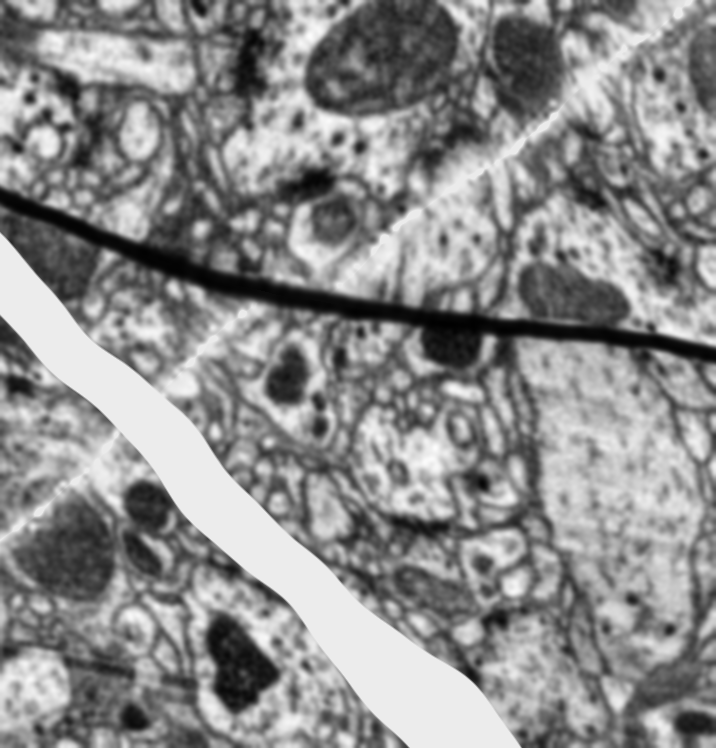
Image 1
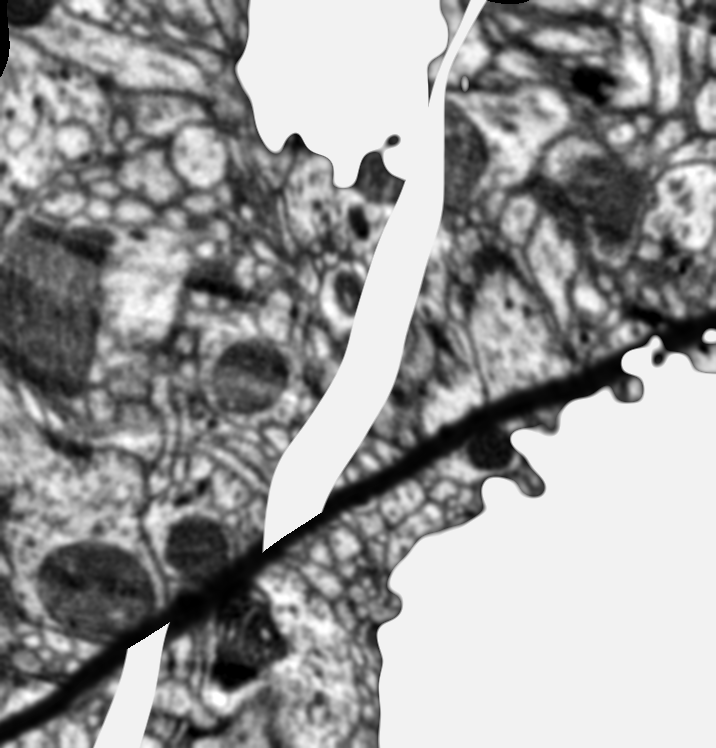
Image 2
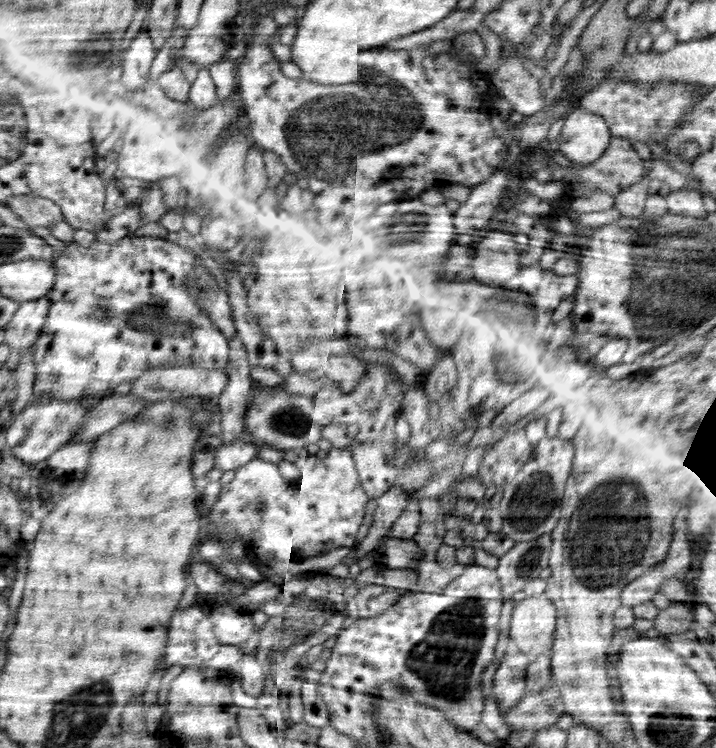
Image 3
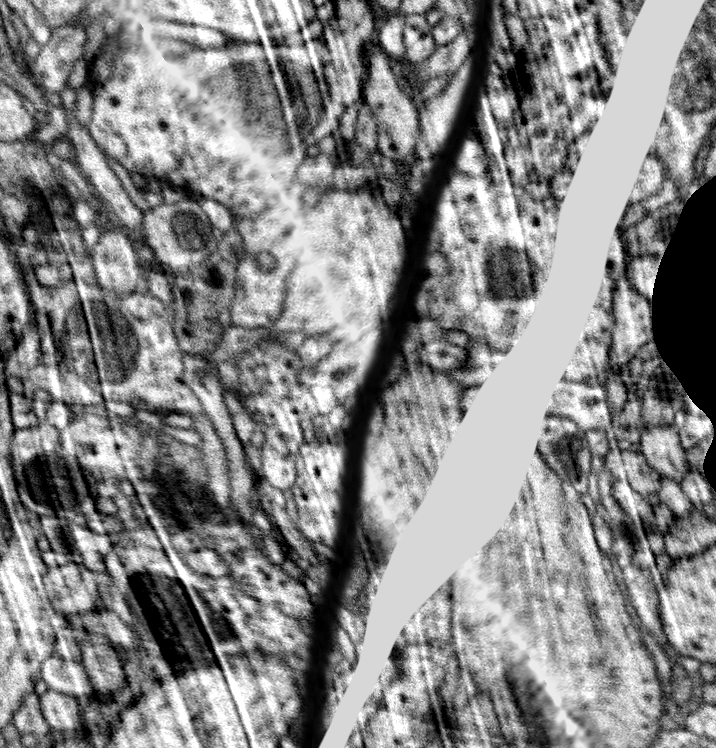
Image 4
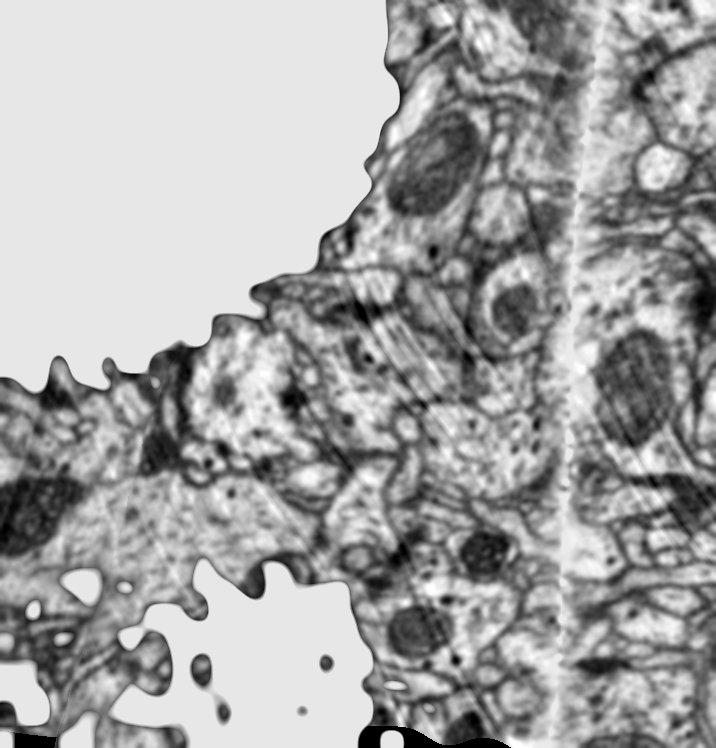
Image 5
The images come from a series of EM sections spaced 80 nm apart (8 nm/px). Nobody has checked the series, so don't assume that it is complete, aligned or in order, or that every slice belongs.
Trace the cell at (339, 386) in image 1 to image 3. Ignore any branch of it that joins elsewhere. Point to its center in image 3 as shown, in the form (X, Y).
(281, 421)

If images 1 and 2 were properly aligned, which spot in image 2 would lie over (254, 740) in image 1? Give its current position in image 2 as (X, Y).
(249, 720)

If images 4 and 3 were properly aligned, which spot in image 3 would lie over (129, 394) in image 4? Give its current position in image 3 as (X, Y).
(490, 401)

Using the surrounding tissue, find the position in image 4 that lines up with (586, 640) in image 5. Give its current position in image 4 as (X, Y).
(489, 96)

